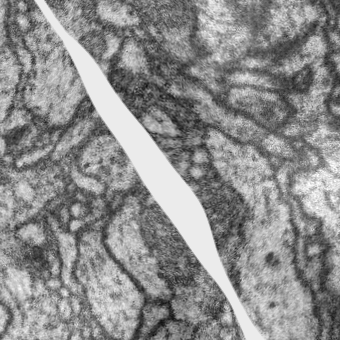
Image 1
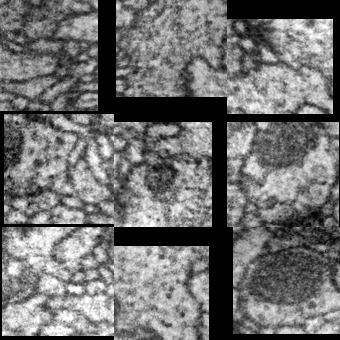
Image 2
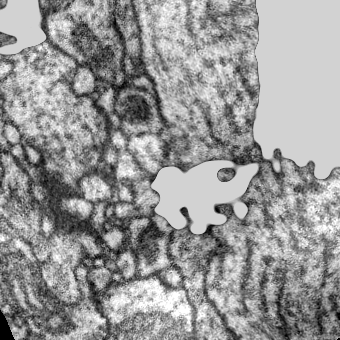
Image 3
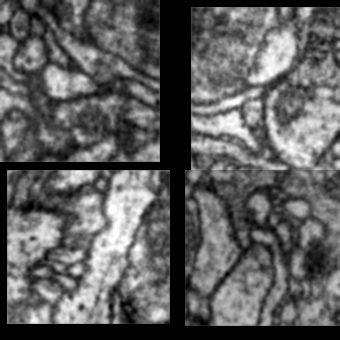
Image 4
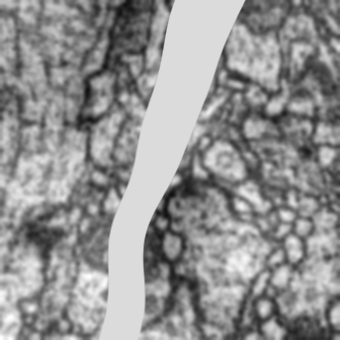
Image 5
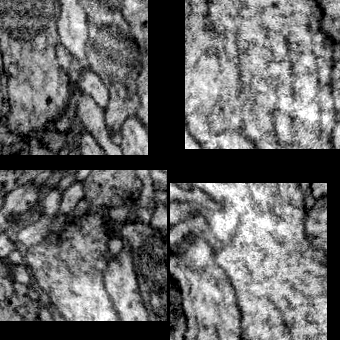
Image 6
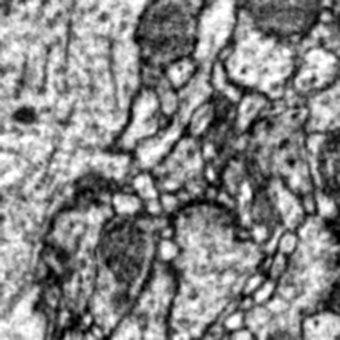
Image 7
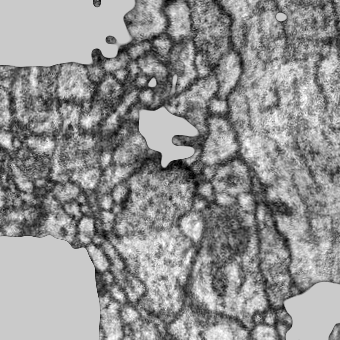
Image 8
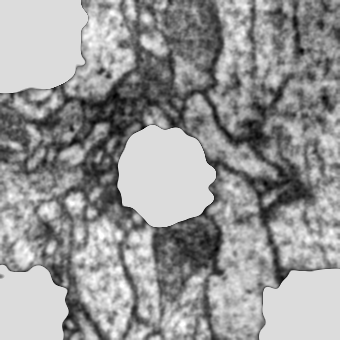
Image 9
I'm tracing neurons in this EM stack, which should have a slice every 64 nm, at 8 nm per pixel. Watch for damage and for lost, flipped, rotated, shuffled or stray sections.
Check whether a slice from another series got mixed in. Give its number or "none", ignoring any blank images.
2

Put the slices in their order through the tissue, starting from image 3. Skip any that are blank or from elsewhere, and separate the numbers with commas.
3, 8, 5, 7, 6, 9, 1, 4

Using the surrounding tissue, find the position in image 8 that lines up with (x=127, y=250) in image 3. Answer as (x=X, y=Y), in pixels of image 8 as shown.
(x=157, y=67)

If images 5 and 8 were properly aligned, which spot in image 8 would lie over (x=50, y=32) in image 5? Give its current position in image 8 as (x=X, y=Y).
(x=267, y=20)

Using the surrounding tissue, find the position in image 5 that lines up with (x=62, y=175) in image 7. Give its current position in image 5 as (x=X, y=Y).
(x=29, y=175)

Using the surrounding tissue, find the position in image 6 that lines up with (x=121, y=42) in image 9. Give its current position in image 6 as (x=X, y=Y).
(x=57, y=80)

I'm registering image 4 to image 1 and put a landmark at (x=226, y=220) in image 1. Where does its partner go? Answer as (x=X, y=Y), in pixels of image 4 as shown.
(x=154, y=235)

